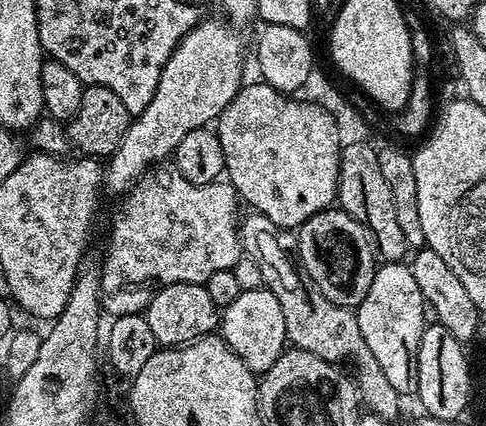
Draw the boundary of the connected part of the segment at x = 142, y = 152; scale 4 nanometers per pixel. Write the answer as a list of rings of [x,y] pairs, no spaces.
[[[213,18],[210,22],[198,21],[191,33],[177,45],[175,52],[167,60],[151,104],[147,104],[147,108],[130,121],[119,148],[114,154],[109,155],[103,170],[104,185],[110,186],[118,196],[124,195],[146,170],[164,163],[177,149],[179,140],[187,136],[187,132],[216,123],[221,113],[229,107],[231,100],[237,95],[237,91],[241,89],[243,85],[241,73],[244,70],[245,42],[241,39],[240,32],[232,30],[221,18]]]

